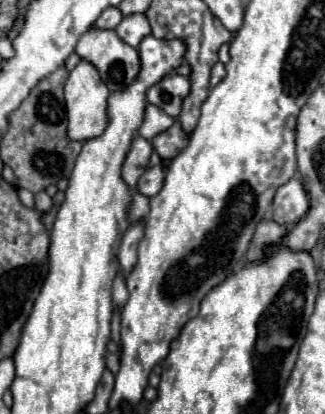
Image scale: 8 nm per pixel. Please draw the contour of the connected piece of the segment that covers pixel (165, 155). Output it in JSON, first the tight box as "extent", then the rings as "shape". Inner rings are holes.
{"extent":[151,122,189,160],"shape":[[[175,122],[169,130],[161,132],[157,138],[153,138],[151,144],[163,160],[173,160],[189,144],[189,134],[181,128],[179,122]]]}

